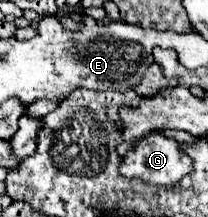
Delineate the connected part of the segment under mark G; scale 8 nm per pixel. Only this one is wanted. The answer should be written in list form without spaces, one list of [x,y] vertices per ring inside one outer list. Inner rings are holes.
[[[149,133],[121,163],[121,175],[167,187],[175,185],[189,171],[191,159],[181,151],[181,143],[155,133]]]

